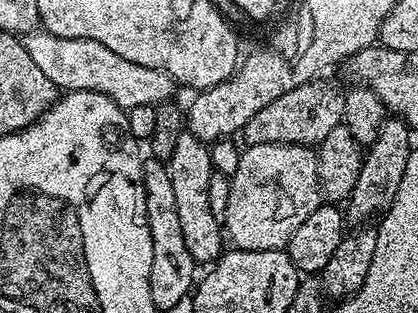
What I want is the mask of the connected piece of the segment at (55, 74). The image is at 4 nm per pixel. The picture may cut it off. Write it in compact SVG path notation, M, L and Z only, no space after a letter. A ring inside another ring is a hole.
M42 30L28 32L22 37L25 50L29 50L29 58L37 62L56 86L64 93L100 92L105 94L121 109L133 106L156 106L170 101L177 91L177 85L168 72L153 70L149 66L137 66L137 62L121 58L109 46L101 46L101 42L93 42L84 36L54 36Z

